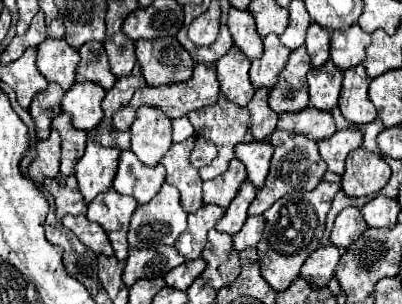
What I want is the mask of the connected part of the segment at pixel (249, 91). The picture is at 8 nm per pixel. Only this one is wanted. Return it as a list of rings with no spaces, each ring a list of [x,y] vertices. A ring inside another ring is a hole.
[[[234,45],[218,63],[216,75],[220,81],[220,91],[236,105],[246,107],[254,95],[254,87],[248,79],[250,59]]]

